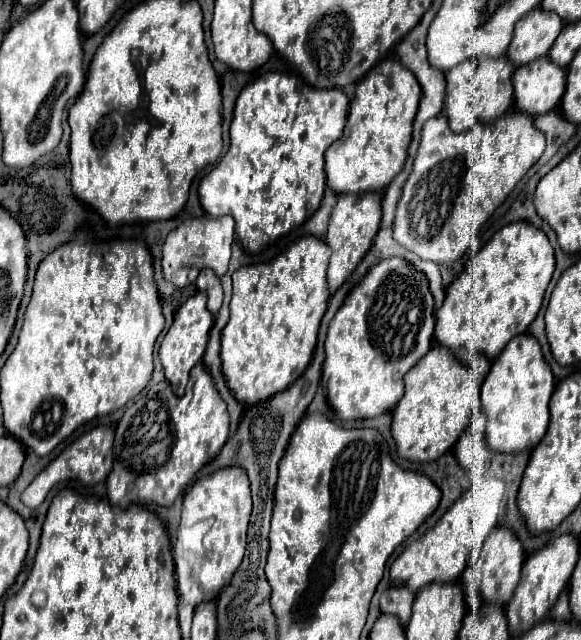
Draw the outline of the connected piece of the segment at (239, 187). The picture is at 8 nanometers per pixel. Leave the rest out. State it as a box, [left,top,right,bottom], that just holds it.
[200,72,348,252]

